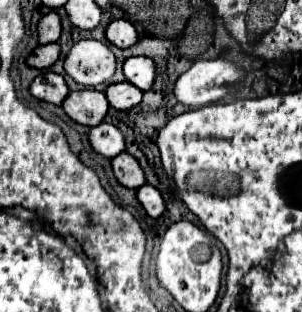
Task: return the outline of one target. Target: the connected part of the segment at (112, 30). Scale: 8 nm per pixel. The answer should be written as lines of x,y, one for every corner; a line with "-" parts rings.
115,19
105,27
105,37
119,49
127,49
137,43
137,31
127,19

